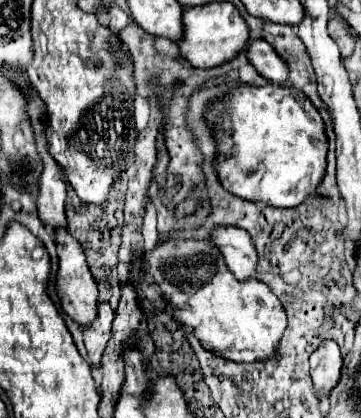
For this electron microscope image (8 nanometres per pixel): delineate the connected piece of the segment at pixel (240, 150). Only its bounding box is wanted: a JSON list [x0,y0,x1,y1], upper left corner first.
[208,39,328,207]

